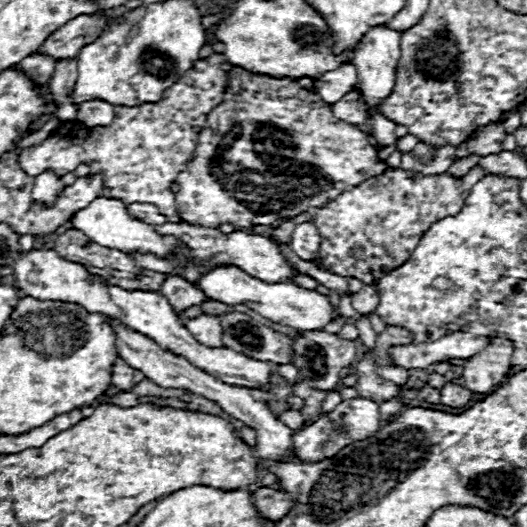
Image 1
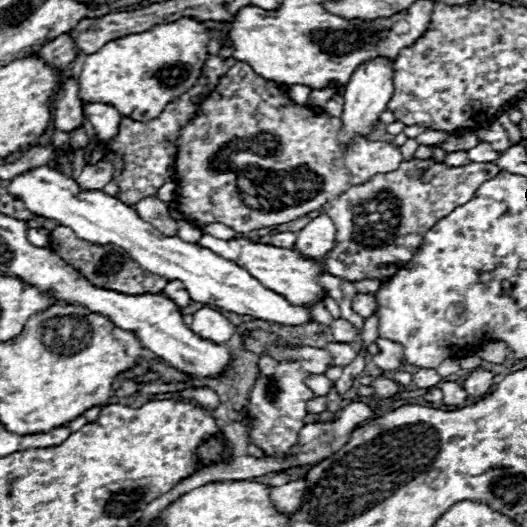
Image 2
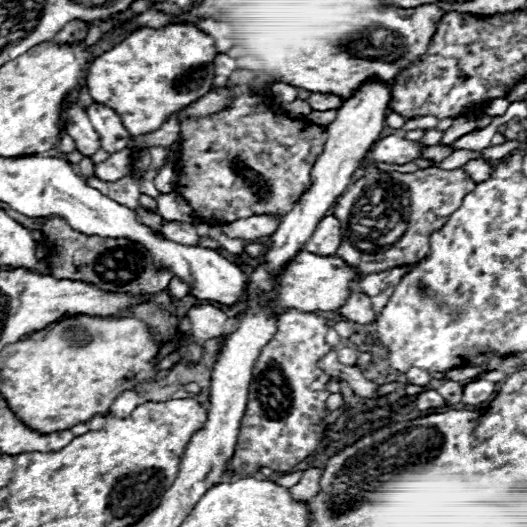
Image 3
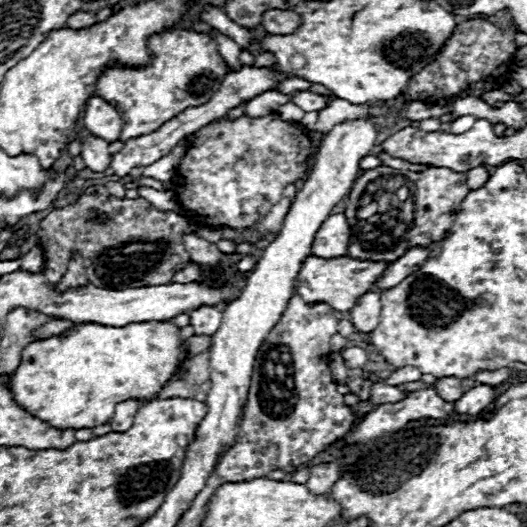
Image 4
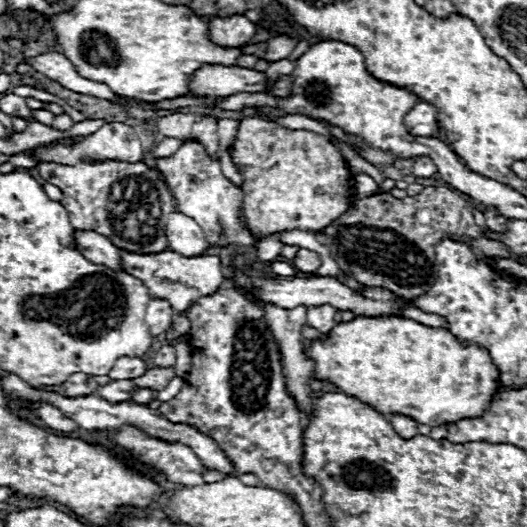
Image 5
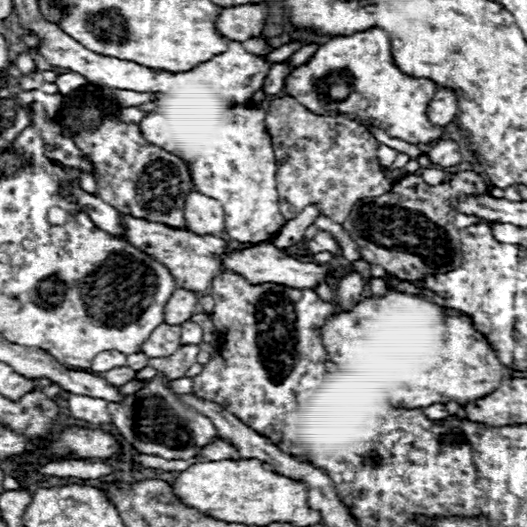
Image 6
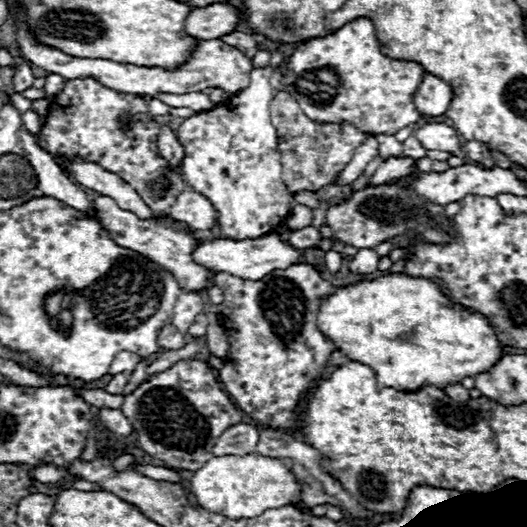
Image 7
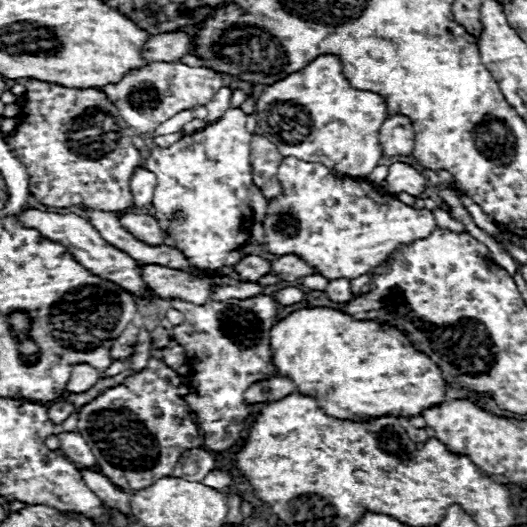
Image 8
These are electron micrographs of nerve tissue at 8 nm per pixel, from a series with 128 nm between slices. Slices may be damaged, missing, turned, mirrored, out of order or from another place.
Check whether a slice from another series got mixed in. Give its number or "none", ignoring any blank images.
none

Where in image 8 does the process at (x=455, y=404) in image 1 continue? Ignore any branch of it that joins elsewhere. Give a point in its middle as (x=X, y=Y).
(x=82, y=378)

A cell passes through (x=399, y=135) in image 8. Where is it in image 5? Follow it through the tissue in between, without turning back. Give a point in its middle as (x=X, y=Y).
(x=420, y=121)

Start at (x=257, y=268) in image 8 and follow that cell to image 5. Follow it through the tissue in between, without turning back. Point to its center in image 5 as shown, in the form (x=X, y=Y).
(x=306, y=261)

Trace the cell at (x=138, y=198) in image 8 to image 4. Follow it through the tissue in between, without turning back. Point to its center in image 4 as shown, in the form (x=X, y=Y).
(x=462, y=153)

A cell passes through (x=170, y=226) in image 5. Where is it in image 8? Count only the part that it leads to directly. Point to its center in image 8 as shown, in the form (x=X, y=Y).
(x=145, y=228)

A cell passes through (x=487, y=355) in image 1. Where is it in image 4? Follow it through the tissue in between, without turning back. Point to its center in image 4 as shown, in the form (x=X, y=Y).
(x=475, y=400)

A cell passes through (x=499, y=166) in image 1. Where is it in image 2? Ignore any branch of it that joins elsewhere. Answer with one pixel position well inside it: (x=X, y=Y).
(x=516, y=160)

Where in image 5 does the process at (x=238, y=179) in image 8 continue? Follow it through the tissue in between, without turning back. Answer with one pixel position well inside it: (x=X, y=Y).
(x=197, y=187)

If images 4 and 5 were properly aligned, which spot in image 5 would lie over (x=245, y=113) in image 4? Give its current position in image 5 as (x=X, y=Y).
(x=281, y=113)

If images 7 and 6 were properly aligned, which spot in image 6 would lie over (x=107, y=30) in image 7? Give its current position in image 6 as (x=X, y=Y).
(x=115, y=28)

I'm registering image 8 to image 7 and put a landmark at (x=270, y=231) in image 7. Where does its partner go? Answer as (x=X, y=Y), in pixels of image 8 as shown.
(x=236, y=258)

